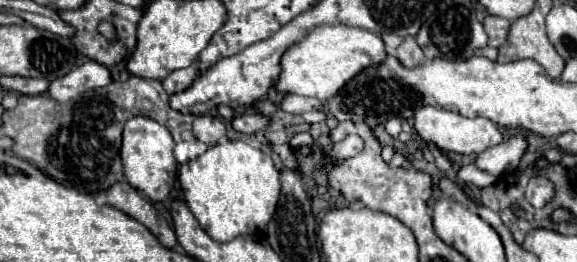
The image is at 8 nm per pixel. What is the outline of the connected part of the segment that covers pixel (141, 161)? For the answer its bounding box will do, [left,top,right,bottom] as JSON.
[121,117,177,201]

